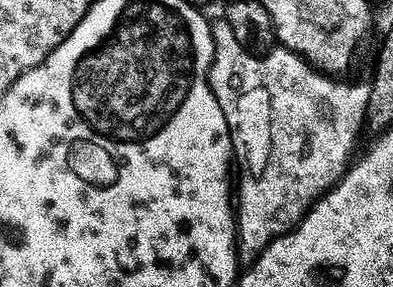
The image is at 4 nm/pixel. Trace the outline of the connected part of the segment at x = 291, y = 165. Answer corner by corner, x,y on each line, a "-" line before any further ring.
222,17
212,23
212,40
214,41
214,57
212,58
212,68
208,74
208,84
212,86
214,97
218,97
218,105
222,105
222,113
226,117
228,128
232,131
232,153
235,166
238,168
238,198
234,203
236,258
241,264
247,265
254,262
263,253
266,245
270,245
275,239
298,226
300,220
304,218
304,214
314,206
317,199
344,176
344,172
348,170
350,160
353,158
352,150
356,147
356,138
359,137
360,131
365,130
364,118
370,101
371,86
367,82
335,83
332,80
335,78
331,74
316,70
307,59
303,59
288,47
276,45
267,54
248,51
242,45
238,45
238,37
234,37
234,29
230,29
230,25

